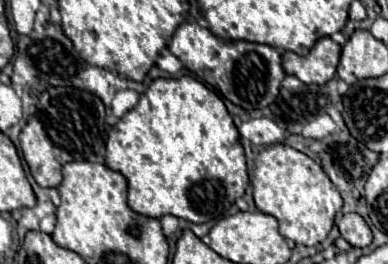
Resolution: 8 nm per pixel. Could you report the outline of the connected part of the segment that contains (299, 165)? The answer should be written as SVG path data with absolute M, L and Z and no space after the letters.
M282 143L270 145L258 153L252 187L256 207L276 217L280 233L300 245L322 243L334 225L336 211L342 207L342 197L322 167L308 155Z

